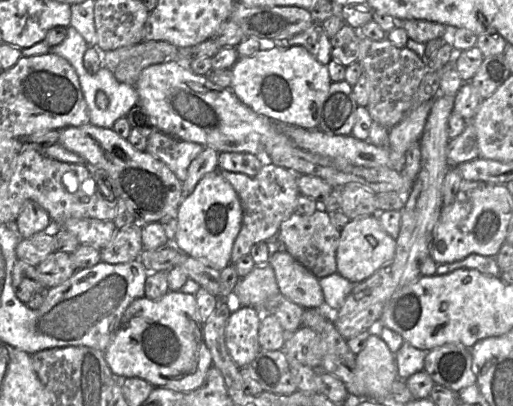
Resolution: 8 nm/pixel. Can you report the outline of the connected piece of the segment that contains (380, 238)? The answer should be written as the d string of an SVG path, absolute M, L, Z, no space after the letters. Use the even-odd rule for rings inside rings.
M378 215L352 219L340 233L336 252L337 273L353 283L362 282L389 263L395 255L395 250L396 240L383 229Z

